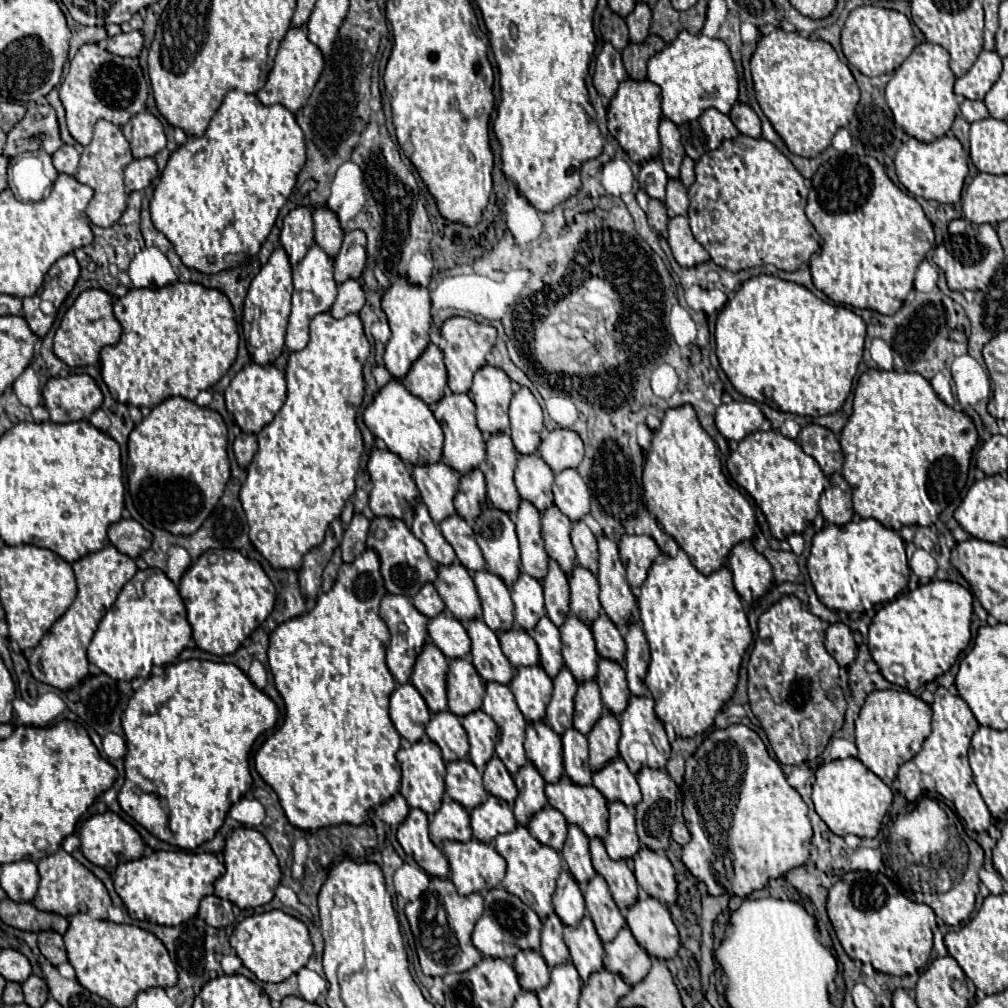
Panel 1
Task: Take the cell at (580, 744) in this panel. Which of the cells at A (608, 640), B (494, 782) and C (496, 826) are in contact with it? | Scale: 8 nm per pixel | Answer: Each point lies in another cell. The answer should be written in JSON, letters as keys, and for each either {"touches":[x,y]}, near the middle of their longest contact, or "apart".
{"A":"apart","B":"apart","C":"apart"}

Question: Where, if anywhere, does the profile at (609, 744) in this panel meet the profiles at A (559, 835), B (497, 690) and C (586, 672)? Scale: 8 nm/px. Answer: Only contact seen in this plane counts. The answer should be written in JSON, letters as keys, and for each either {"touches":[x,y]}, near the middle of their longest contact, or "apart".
{"A":"apart","B":"apart","C":"apart"}

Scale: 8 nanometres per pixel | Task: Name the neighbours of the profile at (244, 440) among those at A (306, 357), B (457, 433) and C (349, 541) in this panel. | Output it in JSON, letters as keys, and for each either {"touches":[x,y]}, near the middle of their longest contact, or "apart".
{"A":{"touches":[255,451]},"B":"apart","C":"apart"}

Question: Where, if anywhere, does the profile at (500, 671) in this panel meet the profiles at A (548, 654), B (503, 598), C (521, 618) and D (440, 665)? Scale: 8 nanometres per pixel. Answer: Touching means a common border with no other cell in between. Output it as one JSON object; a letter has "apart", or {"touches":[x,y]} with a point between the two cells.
{"A":"apart","B":{"touches":[488,625]},"C":"apart","D":"apart"}

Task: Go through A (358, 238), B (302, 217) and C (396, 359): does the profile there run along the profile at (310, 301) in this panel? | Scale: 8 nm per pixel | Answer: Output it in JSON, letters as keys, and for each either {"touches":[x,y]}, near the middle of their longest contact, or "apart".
{"A":{"touches":[333,272]},"B":{"touches":[304,256]},"C":"apart"}

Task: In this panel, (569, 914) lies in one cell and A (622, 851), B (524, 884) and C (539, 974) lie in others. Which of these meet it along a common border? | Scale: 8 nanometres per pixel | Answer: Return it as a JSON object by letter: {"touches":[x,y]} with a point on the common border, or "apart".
{"A":"apart","B":{"touches":[554,891]},"C":"apart"}

